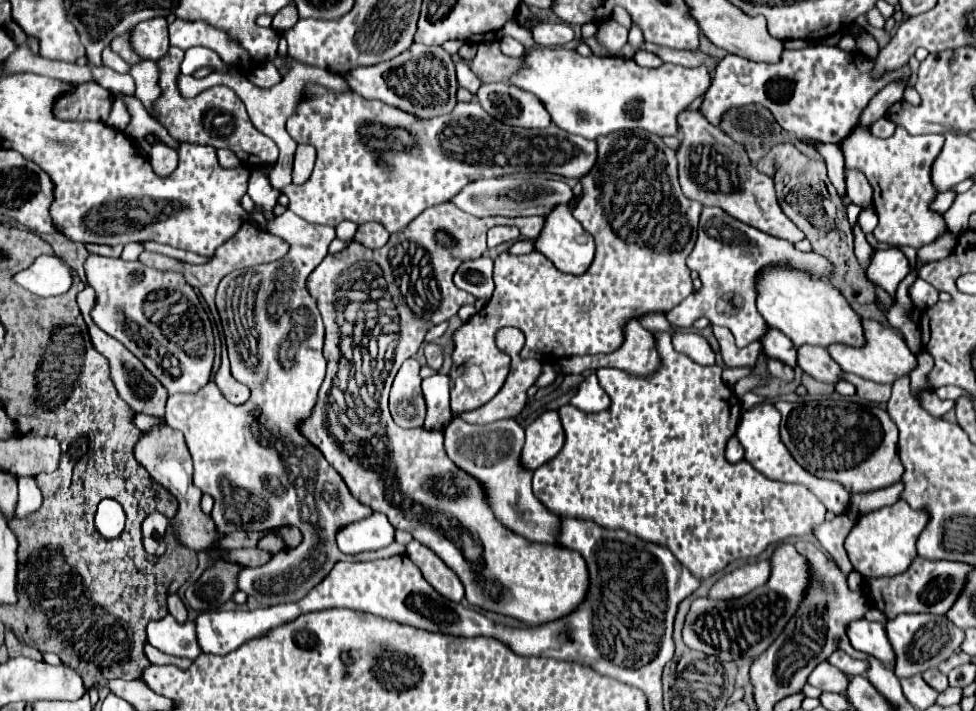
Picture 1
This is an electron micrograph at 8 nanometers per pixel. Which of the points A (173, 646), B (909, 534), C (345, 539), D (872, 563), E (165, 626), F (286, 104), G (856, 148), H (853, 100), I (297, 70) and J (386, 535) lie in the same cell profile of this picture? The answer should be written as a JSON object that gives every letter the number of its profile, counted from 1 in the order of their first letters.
{"A":1,"B":2,"C":3,"D":2,"E":1,"F":4,"G":5,"H":6,"I":4,"J":3}

